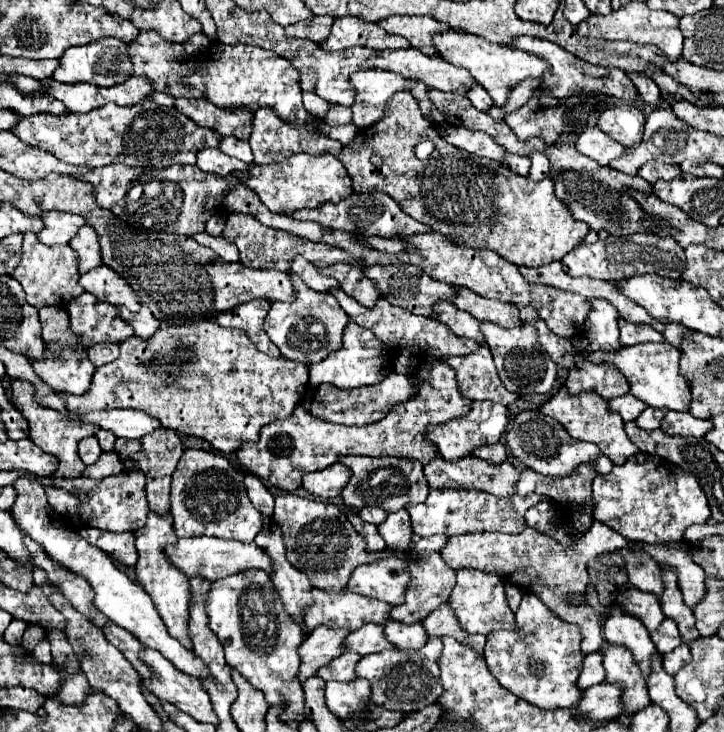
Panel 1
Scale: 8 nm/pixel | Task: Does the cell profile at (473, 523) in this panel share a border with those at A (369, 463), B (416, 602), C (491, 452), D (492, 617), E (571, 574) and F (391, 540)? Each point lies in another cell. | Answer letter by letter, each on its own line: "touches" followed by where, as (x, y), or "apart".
A: touches (419, 502)
B: touches (434, 534)
C: apart
D: apart
E: touches (488, 531)
F: touches (410, 521)

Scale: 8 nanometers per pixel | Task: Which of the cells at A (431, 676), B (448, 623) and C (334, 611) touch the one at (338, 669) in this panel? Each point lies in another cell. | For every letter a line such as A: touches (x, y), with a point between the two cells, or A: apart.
A: touches (356, 665)
B: apart
C: apart

